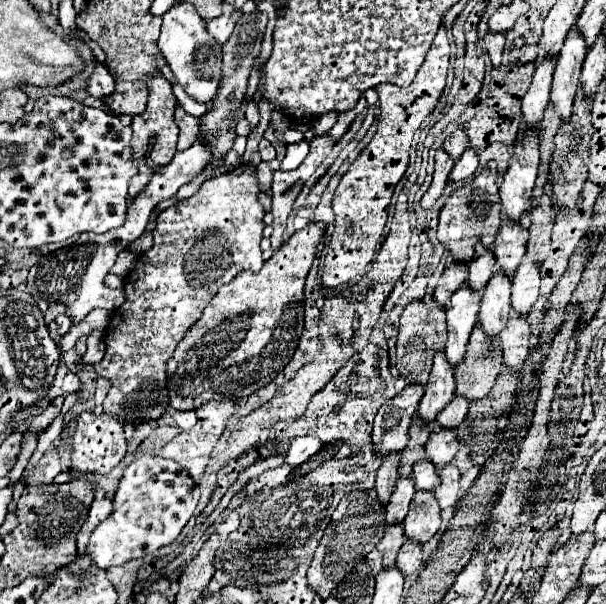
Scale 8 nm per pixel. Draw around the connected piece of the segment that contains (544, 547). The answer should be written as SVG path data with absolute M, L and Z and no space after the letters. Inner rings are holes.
M552 528L552 530L548 530L548 532L544 532L542 534L542 538L540 538L540 542L538 542L538 546L536 546L536 550L534 550L534 556L532 556L532 568L534 568L534 572L540 576L542 572L544 572L544 568L548 566L548 558L550 558L550 554L552 554L552 550L554 550L554 546L556 546L556 540L560 538L560 528Z

